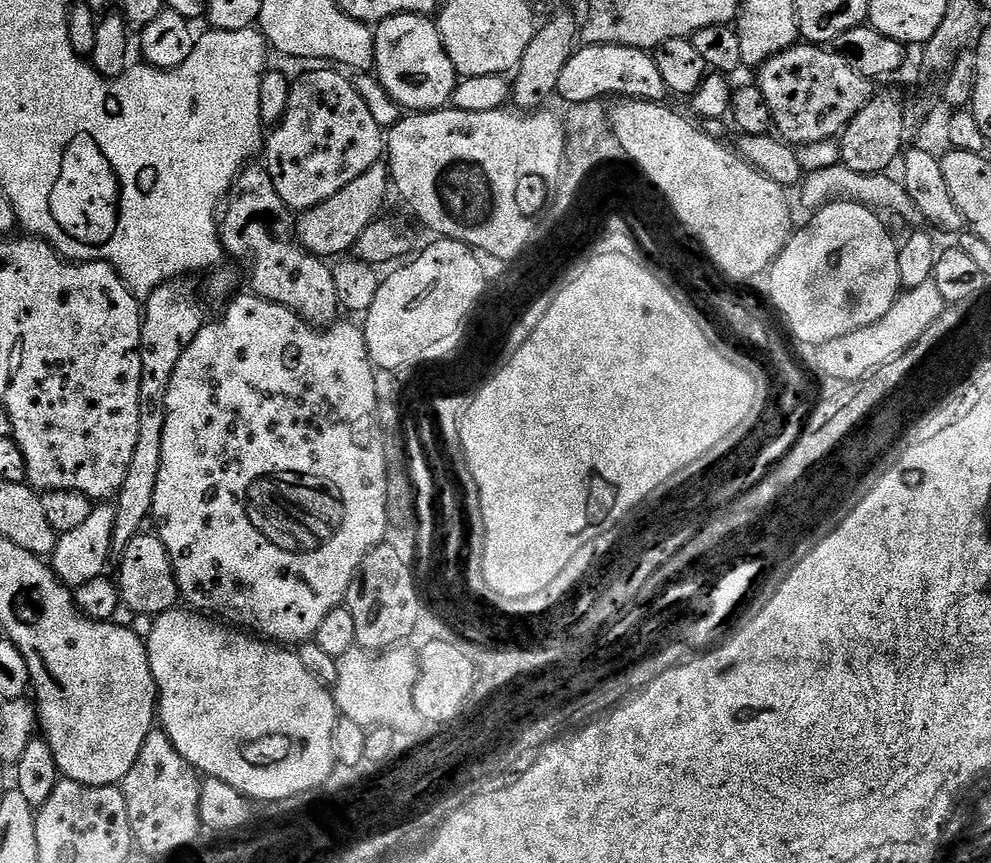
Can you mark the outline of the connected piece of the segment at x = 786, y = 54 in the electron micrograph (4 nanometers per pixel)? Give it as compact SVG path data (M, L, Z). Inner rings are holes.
M800 42L786 51L779 52L760 65L756 86L762 90L766 104L770 107L773 127L785 143L793 146L817 144L839 137L850 121L868 104L873 97L873 83L853 70L848 62L834 50Z

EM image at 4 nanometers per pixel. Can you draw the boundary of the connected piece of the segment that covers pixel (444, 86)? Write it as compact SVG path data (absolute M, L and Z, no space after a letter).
M398 14L375 25L376 62L374 75L394 103L409 113L435 112L456 95L458 73L444 49L435 19Z

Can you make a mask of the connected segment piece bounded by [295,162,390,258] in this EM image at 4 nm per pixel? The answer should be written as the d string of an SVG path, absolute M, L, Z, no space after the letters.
M381 162L366 174L354 178L350 186L338 190L334 198L328 198L314 208L301 211L295 221L296 239L307 252L313 252L321 258L340 258L351 253L358 238L362 238L364 231L383 213L380 211L388 200L388 192L390 196L390 173L387 163Z

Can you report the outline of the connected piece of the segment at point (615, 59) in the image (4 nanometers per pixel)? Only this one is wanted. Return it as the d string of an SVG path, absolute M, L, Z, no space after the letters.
M589 44L579 47L567 60L558 82L557 95L570 106L602 100L606 95L663 103L669 95L669 90L659 73L655 57L649 51L623 47L620 44Z

